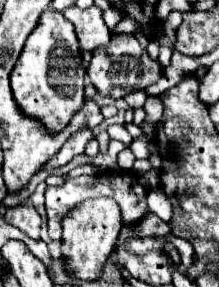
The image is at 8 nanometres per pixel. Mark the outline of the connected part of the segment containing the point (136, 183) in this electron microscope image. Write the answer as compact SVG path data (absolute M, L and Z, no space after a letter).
M116 172L116 176L112 174L100 174L100 176L78 176L78 178L68 178L62 186L48 186L46 188L46 214L48 214L48 232L52 240L62 240L62 214L66 214L66 210L74 208L86 200L86 198L96 198L96 196L109 196L117 201L122 208L122 224L134 224L138 222L146 212L146 188L142 186L140 178L134 172Z

